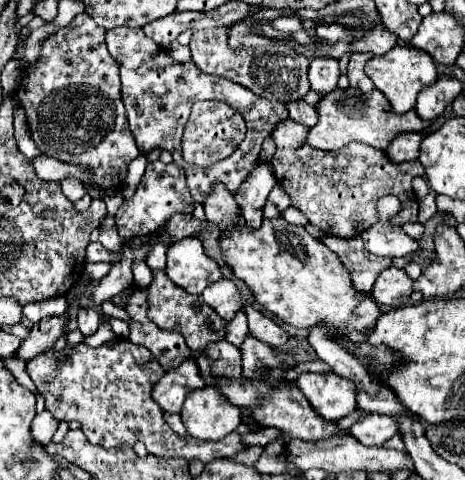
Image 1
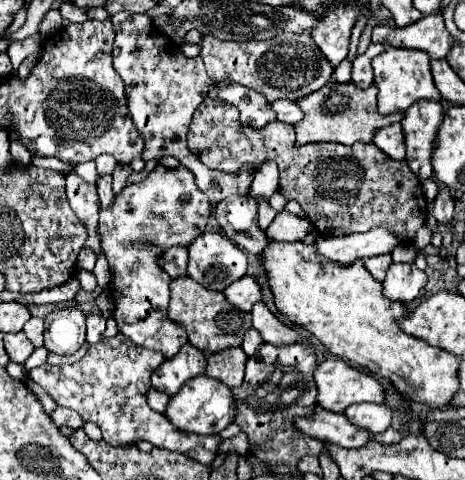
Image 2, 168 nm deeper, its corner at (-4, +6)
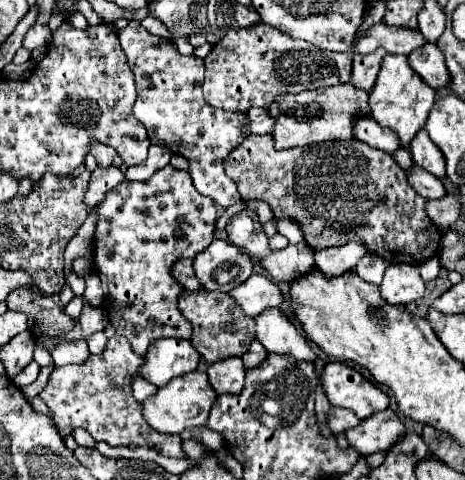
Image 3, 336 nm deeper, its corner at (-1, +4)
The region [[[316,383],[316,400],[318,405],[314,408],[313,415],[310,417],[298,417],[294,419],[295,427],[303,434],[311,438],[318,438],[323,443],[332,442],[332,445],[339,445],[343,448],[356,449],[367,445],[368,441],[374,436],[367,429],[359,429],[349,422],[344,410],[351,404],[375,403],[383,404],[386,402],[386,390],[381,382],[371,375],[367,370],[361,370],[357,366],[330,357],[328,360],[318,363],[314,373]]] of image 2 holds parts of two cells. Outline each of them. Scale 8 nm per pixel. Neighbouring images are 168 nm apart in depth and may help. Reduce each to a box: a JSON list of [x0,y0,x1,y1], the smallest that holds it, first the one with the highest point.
[[314,357,386,413],[294,406,374,449]]

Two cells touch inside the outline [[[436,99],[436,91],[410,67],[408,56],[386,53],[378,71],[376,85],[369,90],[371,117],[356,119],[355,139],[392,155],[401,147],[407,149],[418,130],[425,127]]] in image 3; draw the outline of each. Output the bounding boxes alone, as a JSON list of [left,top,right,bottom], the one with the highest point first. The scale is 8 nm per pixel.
[[368,53,438,149],[354,117,401,154]]

